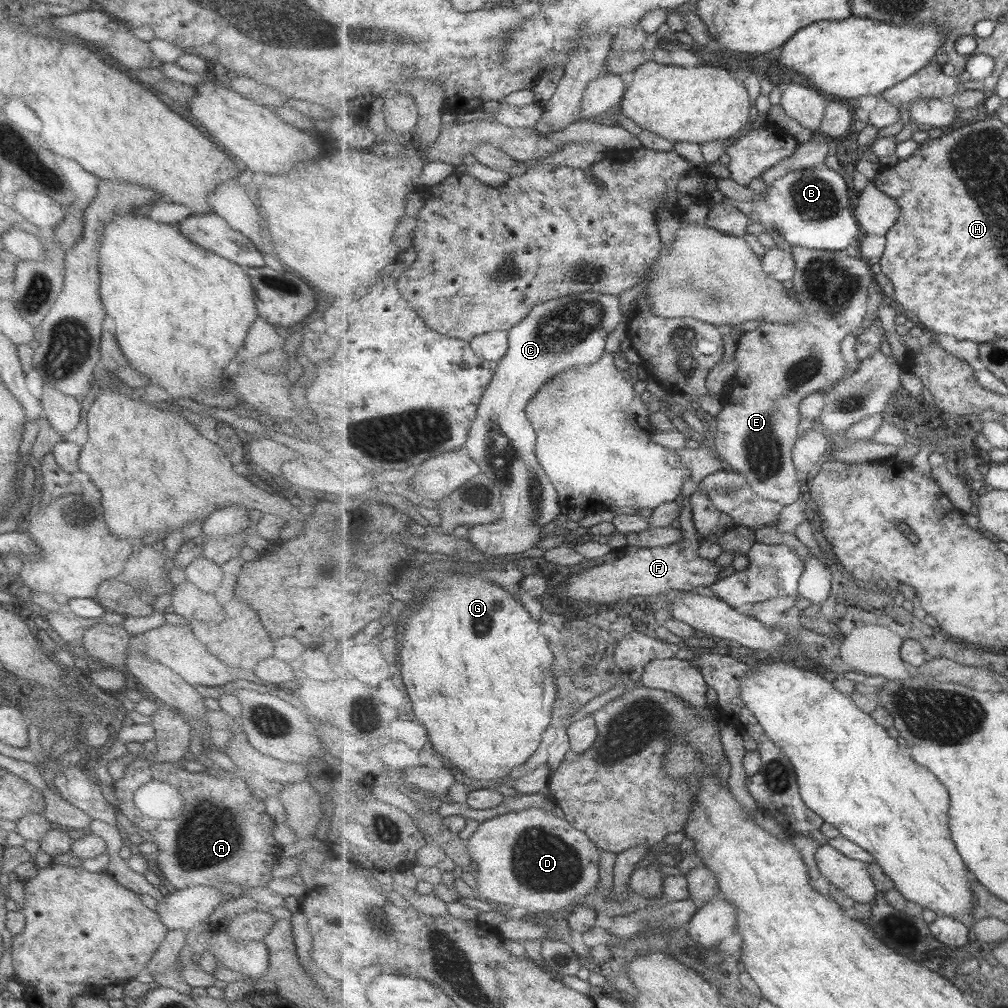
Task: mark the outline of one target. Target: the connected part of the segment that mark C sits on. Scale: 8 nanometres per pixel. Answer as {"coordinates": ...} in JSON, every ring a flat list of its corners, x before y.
{"coordinates":[[595,292,575,293,534,306,533,312,509,331,509,350,505,358,498,362,493,382,483,395,478,417,471,427,470,437,465,444,469,456,478,462,482,472,502,492,504,517,491,525,475,525,470,528,468,534,476,544,477,556,485,562,493,557,501,560,507,560,509,556,520,558,523,552,541,542,545,535,543,526,547,526,561,514,558,490,541,466,536,454,538,433,527,416,526,408,531,398,545,386,545,382,549,382,557,374,583,364,599,362,606,353,606,340,621,324,623,317,622,301,619,296]]}

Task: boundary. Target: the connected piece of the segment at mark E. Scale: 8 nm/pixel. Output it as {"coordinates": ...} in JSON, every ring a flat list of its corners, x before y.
{"coordinates":[[792,247,796,260,796,275,793,278,792,295,802,301,806,307,804,318,794,324,775,324,760,322,748,327,739,339,736,352,739,368,733,376,734,384,743,388,741,400,730,398,730,406,723,405,716,416,718,431,716,434,716,452,728,464,732,472,741,473,748,478,752,489,763,498,780,502,789,506,799,500,801,495,802,474,793,464,793,446,798,441,799,424,802,414,800,406,810,394,833,388,839,380,846,378,850,372,847,362,841,355,841,340,847,334,854,334,859,330,865,316,869,314,869,284,873,280,870,264,861,257,848,256,845,251,826,251]]}

